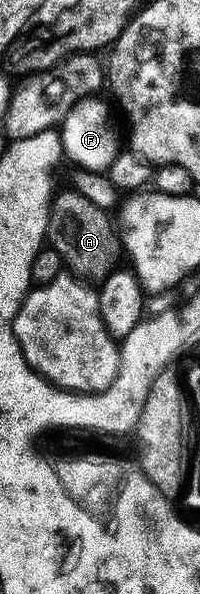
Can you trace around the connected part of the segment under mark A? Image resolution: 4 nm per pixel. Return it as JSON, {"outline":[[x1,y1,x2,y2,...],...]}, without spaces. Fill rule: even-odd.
{"outline":[[66,190,63,194,55,193,53,195,51,204,50,204,50,224,48,227,48,242,49,245,55,250,56,253,62,258,63,263,68,267,69,273,73,274,74,277,85,280,90,284,101,284,110,274,114,273,115,270,119,269,120,262,118,262,118,257,121,259,124,254,124,247,120,241,119,231,116,229,115,223,114,226,110,223,110,218,89,198,86,194,77,194,74,190]]}

